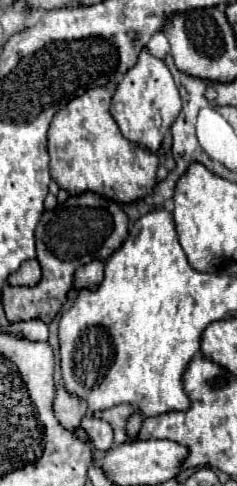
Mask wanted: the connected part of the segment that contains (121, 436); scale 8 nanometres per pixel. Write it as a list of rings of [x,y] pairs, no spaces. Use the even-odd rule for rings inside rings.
[[[115,406],[113,410],[105,410],[105,412],[97,412],[97,418],[105,418],[113,430],[115,430],[115,444],[123,444],[127,442],[127,432],[125,432],[125,420],[129,414],[133,414],[137,410],[129,410],[127,406]]]

